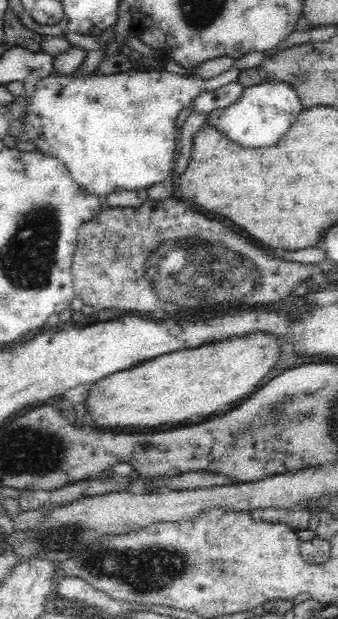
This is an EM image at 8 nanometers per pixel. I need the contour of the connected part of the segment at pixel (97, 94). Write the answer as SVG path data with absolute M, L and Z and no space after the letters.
M291 32L281 42L263 52L249 52L236 59L235 64L209 80L193 79L166 71L126 71L109 75L80 74L78 77L49 75L37 84L30 106L25 114L24 140L37 145L38 152L58 158L67 169L76 184L99 197L115 191L147 191L159 182L167 181L171 176L175 161L175 122L179 112L190 106L193 98L202 92L217 90L220 86L237 80L239 70L253 68L269 56L309 41L309 32Z

